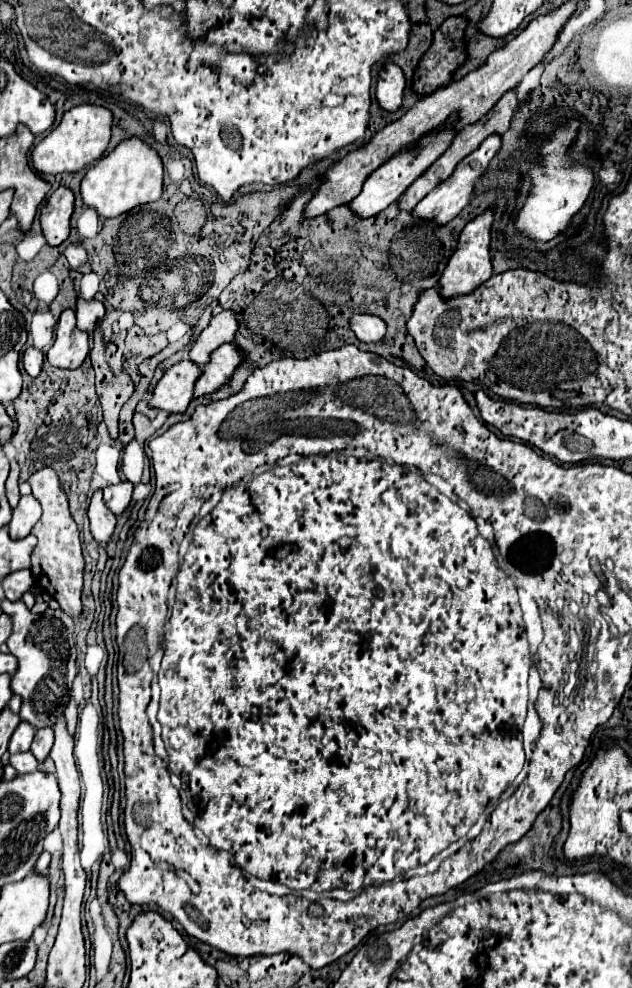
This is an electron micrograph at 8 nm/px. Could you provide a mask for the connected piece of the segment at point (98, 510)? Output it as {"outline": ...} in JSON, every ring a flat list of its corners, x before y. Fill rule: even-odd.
{"outline":[[96,491,92,495,92,501,90,501,90,507,88,507,88,519,90,519,90,531,92,531,92,537,96,539,98,545,106,547,114,535,114,529,116,529,116,517,114,513,104,507,104,501,102,501,102,491]]}

